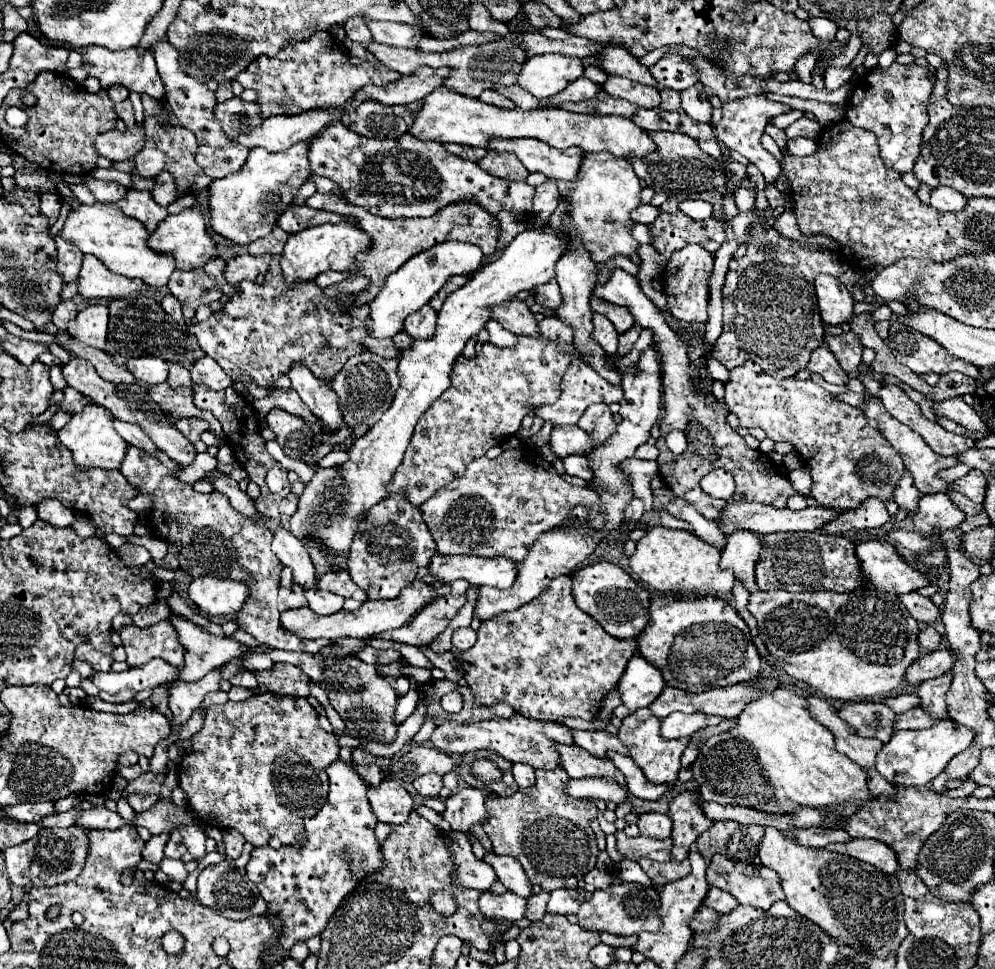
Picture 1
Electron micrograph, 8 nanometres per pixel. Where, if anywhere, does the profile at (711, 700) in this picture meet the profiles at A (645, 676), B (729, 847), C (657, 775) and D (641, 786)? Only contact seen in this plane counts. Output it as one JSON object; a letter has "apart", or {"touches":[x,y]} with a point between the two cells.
{"A":{"touches":[657,696]},"B":"apart","C":{"touches":[653,714]},"D":"apart"}

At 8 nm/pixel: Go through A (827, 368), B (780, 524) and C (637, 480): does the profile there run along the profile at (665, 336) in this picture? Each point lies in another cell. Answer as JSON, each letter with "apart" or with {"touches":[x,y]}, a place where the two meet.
{"A":"apart","B":{"touches":[759,503]},"C":{"touches":[657,467]}}

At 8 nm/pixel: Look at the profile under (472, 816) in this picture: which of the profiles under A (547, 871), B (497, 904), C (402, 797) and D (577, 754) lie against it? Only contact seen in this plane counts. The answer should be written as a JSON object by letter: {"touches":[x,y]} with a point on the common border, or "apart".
{"A":{"touches":[486,809]},"B":"apart","C":"apart","D":"apart"}

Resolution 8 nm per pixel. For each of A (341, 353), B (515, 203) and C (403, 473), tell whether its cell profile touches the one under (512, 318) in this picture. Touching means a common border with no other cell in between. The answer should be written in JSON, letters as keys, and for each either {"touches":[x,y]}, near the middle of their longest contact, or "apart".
{"A":"apart","B":"apart","C":{"touches":[535,338]}}

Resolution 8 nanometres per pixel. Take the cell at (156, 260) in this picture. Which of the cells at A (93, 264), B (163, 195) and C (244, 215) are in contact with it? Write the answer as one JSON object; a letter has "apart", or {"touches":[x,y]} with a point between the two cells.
{"A":{"touches":[113,271]},"B":"apart","C":"apart"}

